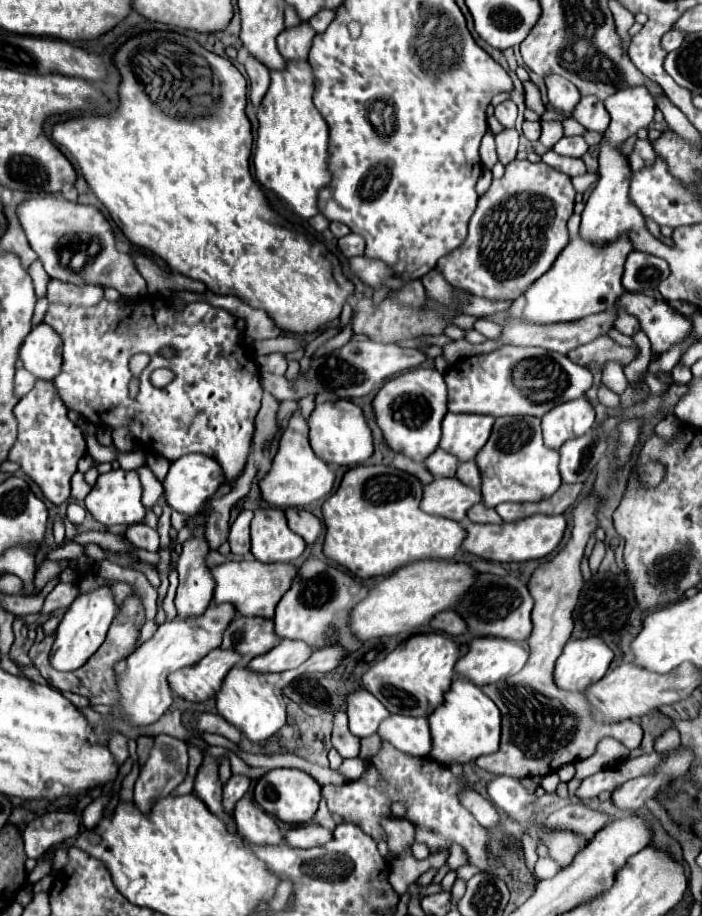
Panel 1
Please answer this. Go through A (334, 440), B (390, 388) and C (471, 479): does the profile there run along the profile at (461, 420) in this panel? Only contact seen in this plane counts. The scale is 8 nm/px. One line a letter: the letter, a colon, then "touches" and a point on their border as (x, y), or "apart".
A: apart
B: touches (440, 428)
C: touches (466, 461)

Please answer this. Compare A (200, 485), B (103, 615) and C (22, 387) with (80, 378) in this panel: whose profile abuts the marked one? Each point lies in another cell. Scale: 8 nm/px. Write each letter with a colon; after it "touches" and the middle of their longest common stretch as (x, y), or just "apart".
A: touches (209, 457)
B: apart
C: apart

